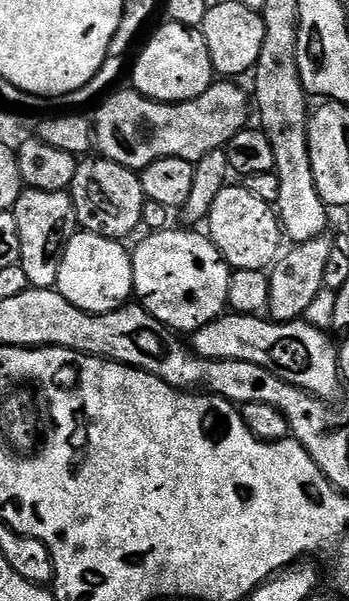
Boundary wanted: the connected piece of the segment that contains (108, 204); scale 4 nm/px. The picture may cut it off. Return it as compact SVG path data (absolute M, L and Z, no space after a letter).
M105 158L90 159L83 159L79 163L76 178L70 183L68 189L71 198L74 199L74 209L78 215L79 225L92 234L100 234L104 238L125 241L126 236L132 235L136 230L139 231L142 222L142 211L147 199L142 189L142 177L135 169L125 168L111 160Z

